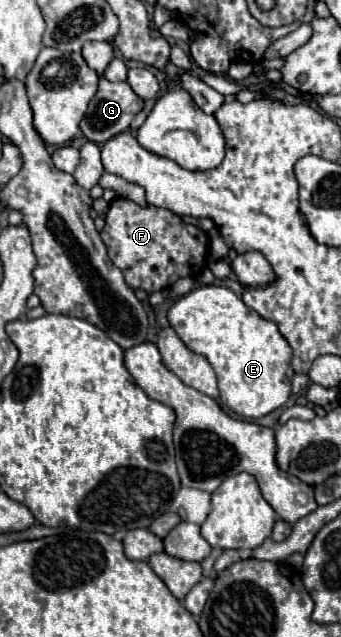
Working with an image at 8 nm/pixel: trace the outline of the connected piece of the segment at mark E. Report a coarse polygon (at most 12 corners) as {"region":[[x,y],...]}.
{"region":[[229,287],[169,323],[209,359],[219,401],[259,419],[291,395],[291,345]]}

